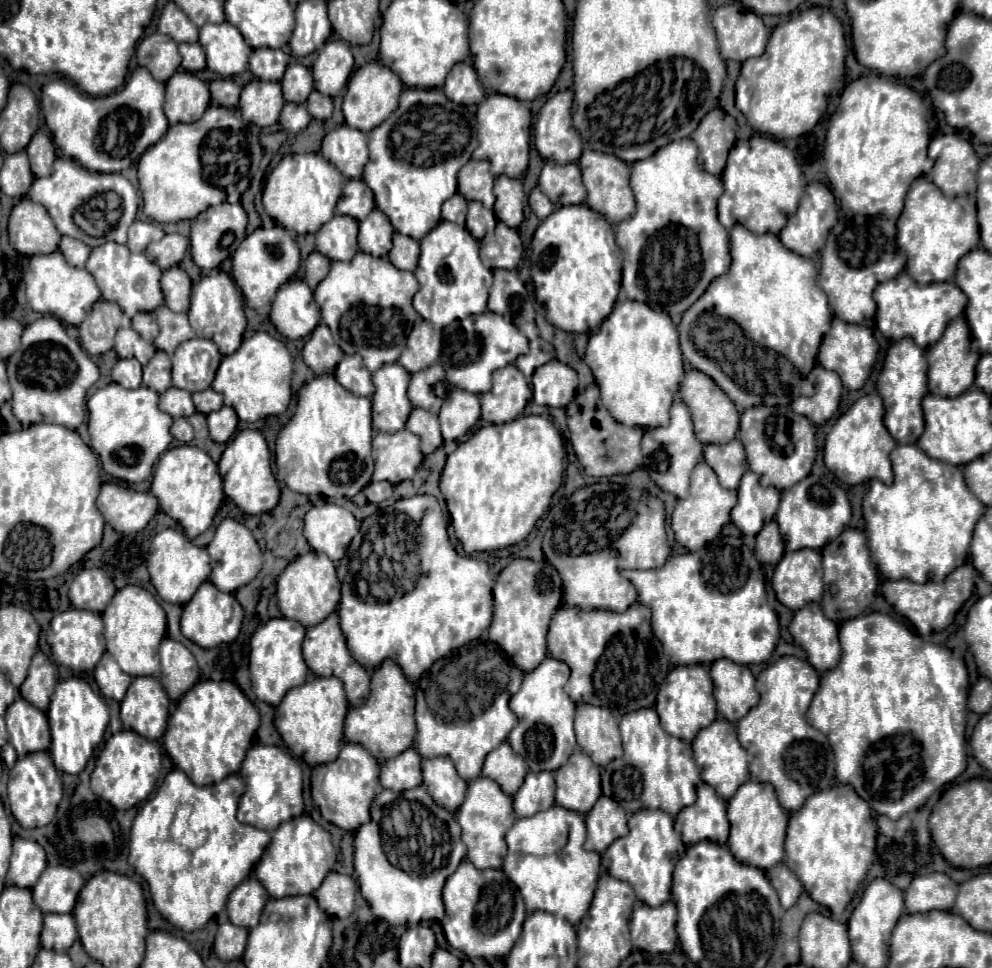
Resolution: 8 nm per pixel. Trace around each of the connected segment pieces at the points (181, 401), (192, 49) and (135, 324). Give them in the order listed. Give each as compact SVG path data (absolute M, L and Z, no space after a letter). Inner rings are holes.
M168 388L168 392L160 394L160 410L170 414L172 418L178 416L192 416L196 412L192 394L184 392L180 388Z
M180 44L178 46L180 54L182 54L182 68L188 72L198 72L206 68L206 60L204 60L204 50L200 48L200 44Z
M152 312L148 314L140 314L140 316L134 316L132 318L132 328L148 342L152 342L156 338L156 332L158 332L158 324L156 324L156 318Z

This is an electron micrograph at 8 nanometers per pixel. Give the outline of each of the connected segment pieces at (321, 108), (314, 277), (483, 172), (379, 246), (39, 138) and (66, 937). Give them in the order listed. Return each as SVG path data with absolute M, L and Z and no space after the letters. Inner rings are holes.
M314 90L314 92L308 96L306 108L308 108L308 112L310 112L314 118L326 120L326 118L332 116L332 98L328 98L328 96L324 96L324 94L320 94L320 92Z
M312 252L306 258L306 262L304 262L304 270L306 270L306 276L304 276L306 278L306 284L310 288L316 288L316 284L320 280L324 280L324 276L328 274L330 260L324 254L320 254L320 252Z
M470 160L464 168L458 172L458 192L466 200L478 200L486 208L494 206L494 194L492 194L494 176L490 174L488 160Z
M374 208L366 216L366 220L360 222L360 234L358 234L360 250L382 258L392 248L392 234L394 234L394 228L390 220L378 208Z
M38 130L32 136L32 140L26 148L26 154L30 158L30 166L32 166L34 176L50 176L52 174L52 164L56 160L56 148L46 132Z
M44 914L44 928L42 928L44 948L52 948L54 952L66 952L76 938L78 934L72 914Z

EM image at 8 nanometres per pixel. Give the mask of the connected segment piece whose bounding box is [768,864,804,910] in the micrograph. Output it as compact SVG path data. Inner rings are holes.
M778 864L774 866L770 872L768 872L770 880L772 880L772 886L776 888L778 896L780 896L780 904L782 908L792 908L798 900L798 896L804 892L800 880L796 876L792 876L792 872L784 866L784 864Z

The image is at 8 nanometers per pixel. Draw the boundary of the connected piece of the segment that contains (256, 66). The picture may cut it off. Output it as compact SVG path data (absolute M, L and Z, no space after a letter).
M258 48L252 52L250 60L250 70L256 78L268 80L268 82L280 82L292 56L286 54L284 50L274 50L274 48Z

